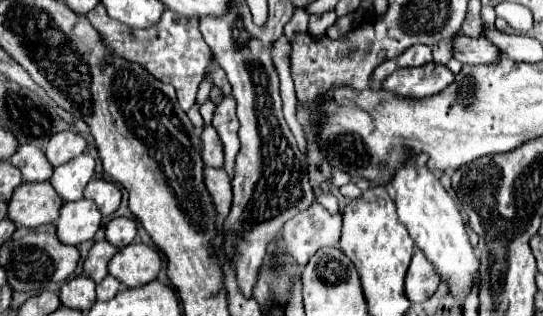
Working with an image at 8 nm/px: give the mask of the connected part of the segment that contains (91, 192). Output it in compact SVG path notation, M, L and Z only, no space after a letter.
M93 178L93 180L89 180L89 184L85 188L85 198L93 200L99 206L103 216L109 216L121 204L121 190L113 182Z

